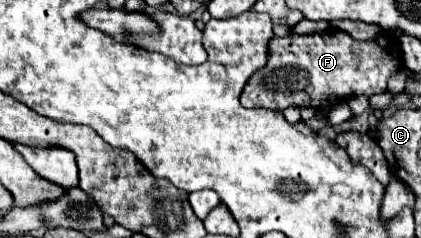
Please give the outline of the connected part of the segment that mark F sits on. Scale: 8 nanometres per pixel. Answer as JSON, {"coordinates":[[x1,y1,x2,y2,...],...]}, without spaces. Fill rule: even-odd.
{"coordinates":[[330,28,308,36,272,38,266,66,250,76,240,102,246,108,268,108,274,112,282,112,288,106,324,110,352,96,386,92,390,76,402,68,402,58,392,34,384,32,380,36,376,40,356,40,348,32]]}

